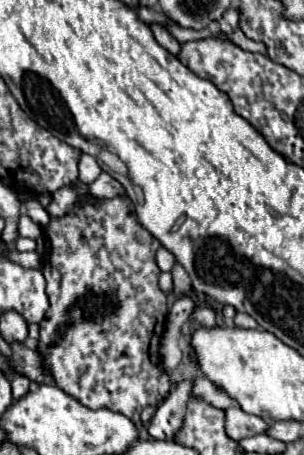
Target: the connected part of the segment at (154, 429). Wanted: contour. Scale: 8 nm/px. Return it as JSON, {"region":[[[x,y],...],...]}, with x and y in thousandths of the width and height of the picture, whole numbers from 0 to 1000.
{"region":[[[609,833],[516,890],[510,912],[490,925],[490,956],[503,965],[563,965],[602,938],[615,881],[628,873],[628,846],[641,833]]]}

